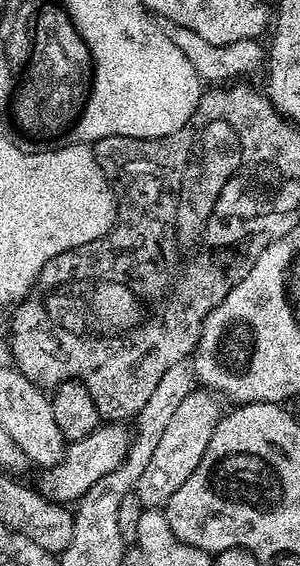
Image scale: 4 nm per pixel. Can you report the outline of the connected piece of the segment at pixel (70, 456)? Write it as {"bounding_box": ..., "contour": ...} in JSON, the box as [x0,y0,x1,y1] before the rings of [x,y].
{"bounding_box":[41,424,131,504],"contour":[[[102,424],[79,442],[69,443],[65,447],[63,458],[54,466],[45,467],[41,471],[41,493],[45,494],[51,502],[63,504],[77,503],[78,499],[100,480],[100,476],[108,476],[122,461],[130,447],[131,431],[122,424]]]}

